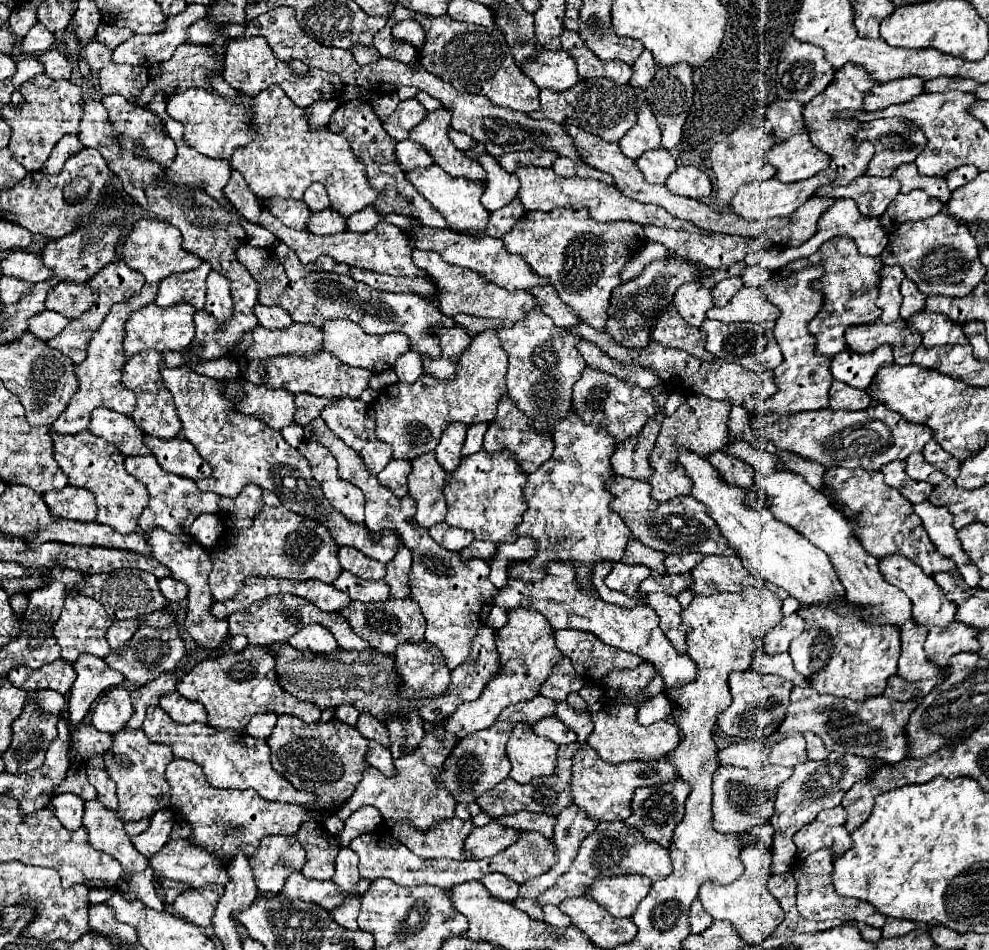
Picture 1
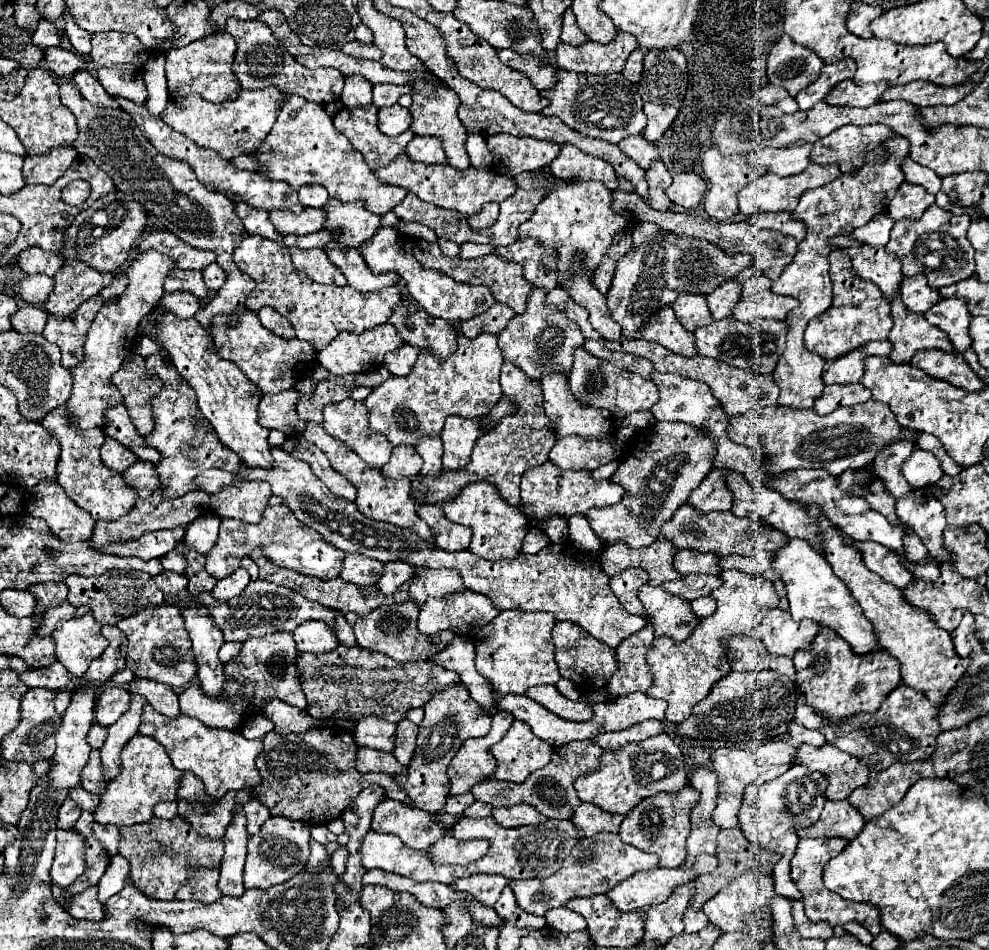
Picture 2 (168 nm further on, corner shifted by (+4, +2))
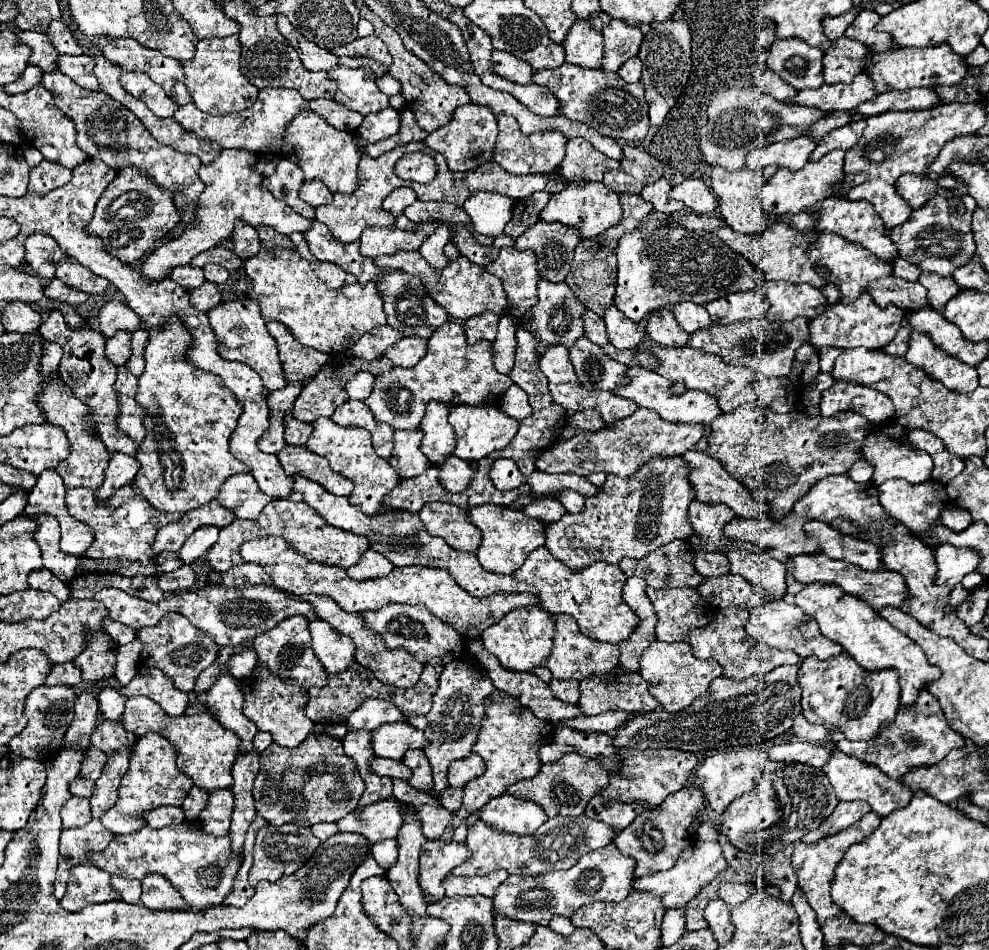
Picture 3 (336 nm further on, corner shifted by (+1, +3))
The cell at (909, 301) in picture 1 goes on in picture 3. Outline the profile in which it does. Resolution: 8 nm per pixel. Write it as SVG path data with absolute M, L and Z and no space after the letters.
M921 272L919 282L927 288L929 306L935 308L937 312L941 312L941 310L945 308L945 304L947 304L953 296L957 296L957 292L961 290L961 288L957 286L957 282L953 280L953 276L941 278L939 274L933 274L933 272Z

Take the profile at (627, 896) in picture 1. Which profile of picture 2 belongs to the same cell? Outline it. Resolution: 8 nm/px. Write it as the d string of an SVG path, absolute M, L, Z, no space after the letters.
M700 855L694 863L692 869L654 869L654 871L640 871L640 873L634 873L632 877L624 879L622 883L618 883L618 887L612 887L606 895L608 899L614 903L614 907L618 907L618 911L622 913L628 913L628 911L636 911L636 909L642 909L642 907L648 907L648 905L658 905L662 901L666 901L670 897L670 893L674 891L676 885L682 885L682 883L688 883L690 879L702 875L702 873L712 873L718 865L718 859L712 857L712 855Z

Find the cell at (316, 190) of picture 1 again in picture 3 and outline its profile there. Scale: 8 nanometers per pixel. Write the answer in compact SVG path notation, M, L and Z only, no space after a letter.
M305 180L303 182L303 186L301 186L301 190L299 190L299 194L301 194L301 198L307 202L307 204L311 204L311 206L323 206L323 204L331 204L333 202L333 194L331 194L331 190L325 186L325 184L321 184L321 180Z

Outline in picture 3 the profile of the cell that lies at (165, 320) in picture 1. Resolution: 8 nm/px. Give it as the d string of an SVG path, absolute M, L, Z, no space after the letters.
M205 282L203 286L195 288L189 292L189 298L193 302L193 306L201 312L209 312L213 310L217 304L221 304L221 292L219 292L219 286L217 284L211 284L211 282Z

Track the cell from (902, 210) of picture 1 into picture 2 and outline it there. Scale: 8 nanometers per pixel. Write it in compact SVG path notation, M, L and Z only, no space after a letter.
M902 183L902 187L898 187L898 193L894 195L894 199L888 205L888 215L894 221L900 219L920 219L922 213L934 203L934 195L930 195L924 187L920 185L910 185L910 183Z

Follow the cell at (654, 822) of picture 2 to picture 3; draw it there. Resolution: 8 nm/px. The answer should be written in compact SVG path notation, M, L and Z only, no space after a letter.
M689 786L689 788L683 788L675 794L669 794L665 798L665 802L655 812L639 814L635 818L635 822L631 822L627 828L623 828L615 838L615 846L621 850L621 854L627 854L635 860L633 878L641 878L645 874L653 874L653 872L673 868L681 850L685 846L689 846L689 842L691 842L687 828L691 826L693 818L703 808L705 808L705 798L703 798L701 790Z

